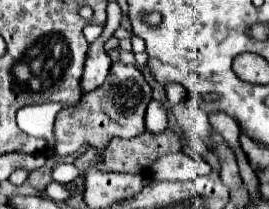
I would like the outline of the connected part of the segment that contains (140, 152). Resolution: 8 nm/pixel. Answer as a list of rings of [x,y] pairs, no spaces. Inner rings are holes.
[[[142,132],[140,136],[132,140],[122,140],[114,138],[112,144],[102,152],[102,162],[98,164],[100,170],[112,170],[112,172],[130,172],[130,174],[144,174],[148,172],[150,164],[156,160],[156,156],[168,154],[168,152],[178,152],[182,146],[180,136],[172,132],[164,134],[150,134]],[[118,152],[118,154],[114,154]]]

